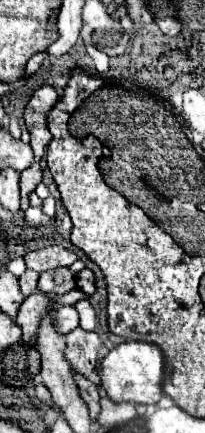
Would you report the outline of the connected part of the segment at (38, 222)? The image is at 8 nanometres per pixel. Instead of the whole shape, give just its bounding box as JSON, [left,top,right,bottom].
[24,207,44,229]

